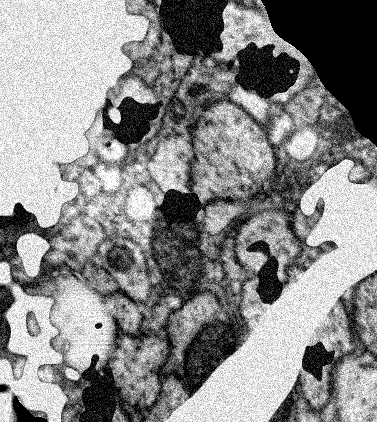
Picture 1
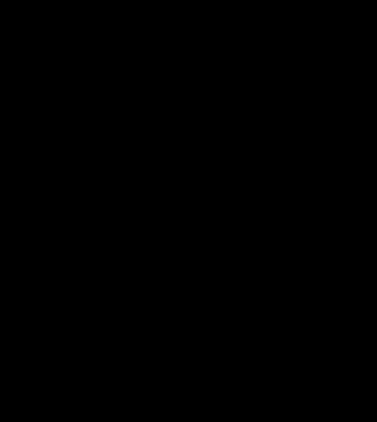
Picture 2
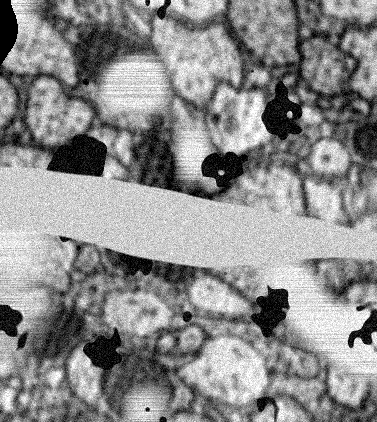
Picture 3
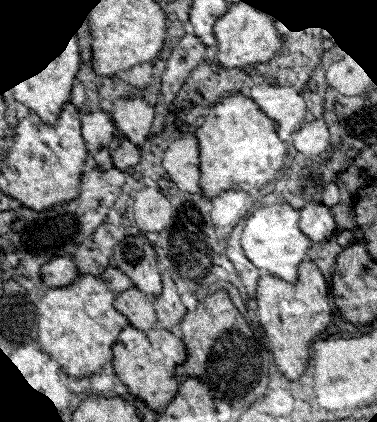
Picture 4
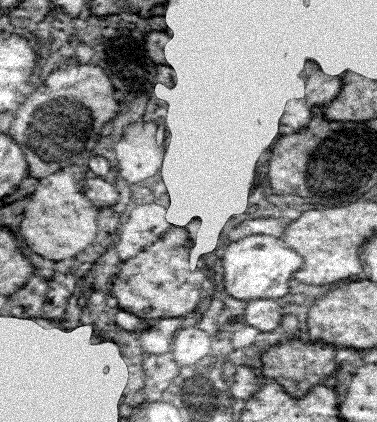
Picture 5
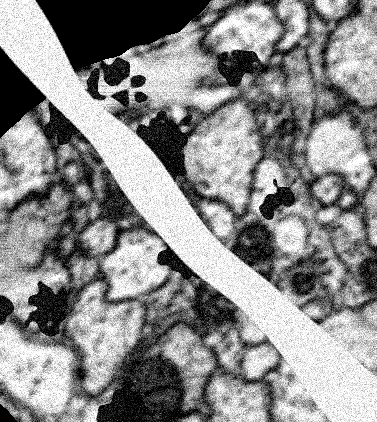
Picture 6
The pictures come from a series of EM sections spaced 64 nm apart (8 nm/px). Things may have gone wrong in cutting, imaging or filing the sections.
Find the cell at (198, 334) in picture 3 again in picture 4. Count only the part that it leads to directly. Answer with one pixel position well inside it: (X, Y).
(123, 154)

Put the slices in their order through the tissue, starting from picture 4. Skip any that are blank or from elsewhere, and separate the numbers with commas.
4, 6, 1, 5, 3

